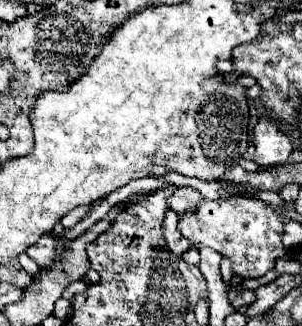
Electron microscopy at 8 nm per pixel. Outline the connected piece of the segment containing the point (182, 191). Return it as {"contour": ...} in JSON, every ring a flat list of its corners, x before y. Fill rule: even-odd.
{"contour":[[179,187,169,199,169,205,179,213,185,215,187,211,193,211,199,203,203,203,205,197,195,187]]}

